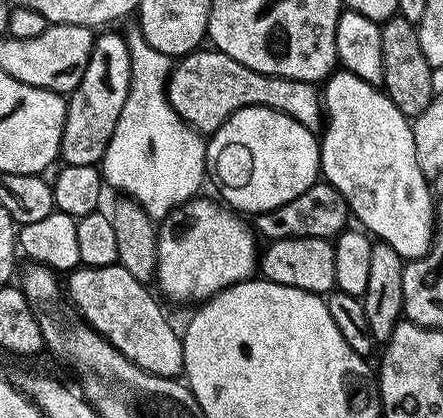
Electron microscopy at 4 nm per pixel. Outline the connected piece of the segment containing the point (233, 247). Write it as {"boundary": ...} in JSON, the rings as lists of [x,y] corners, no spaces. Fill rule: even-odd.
{"boundary":[[[194,199],[177,206],[156,230],[155,281],[173,301],[185,301],[192,293],[200,299],[208,299],[236,281],[250,280],[259,269],[259,245],[257,249],[258,238],[254,230],[250,226],[249,230],[240,221],[240,216],[234,215],[216,200],[201,200]]]}

